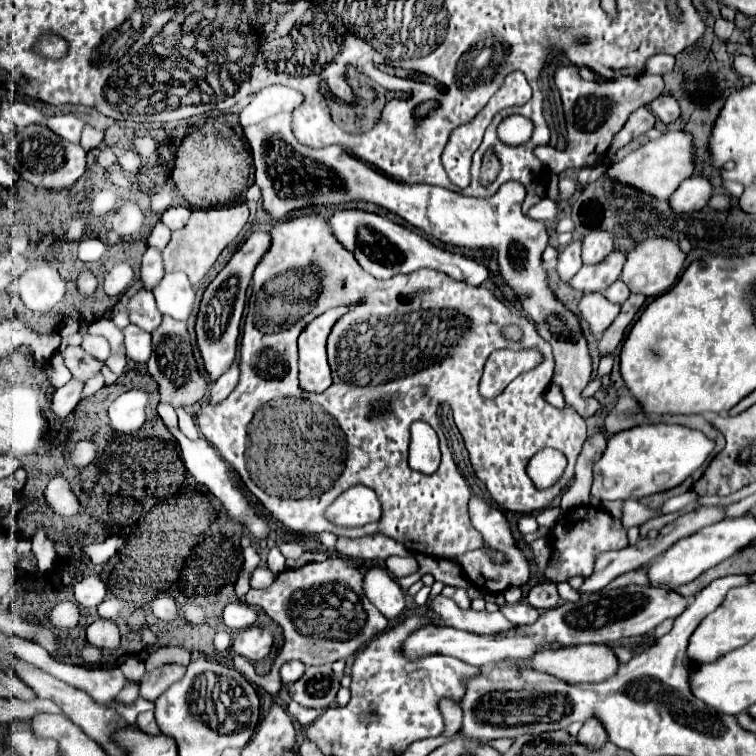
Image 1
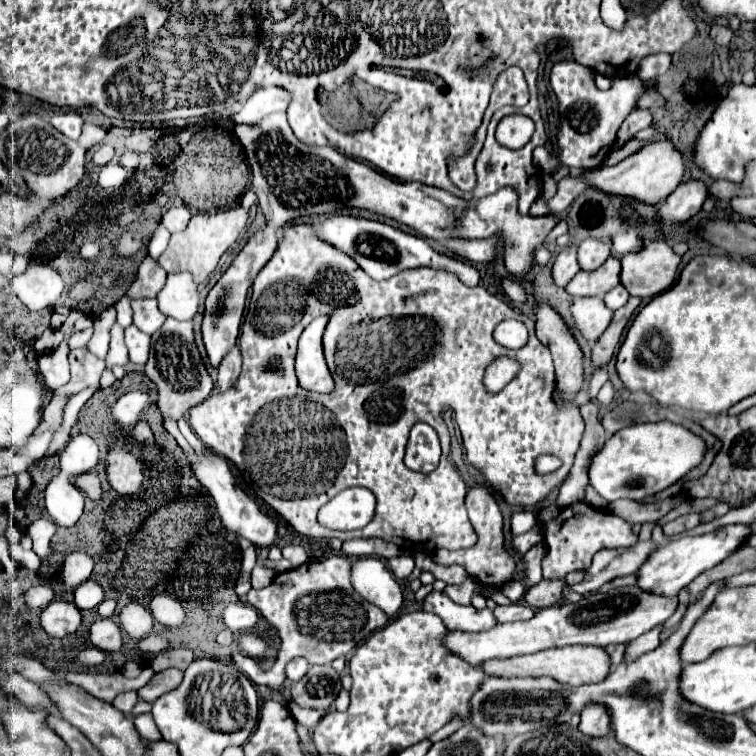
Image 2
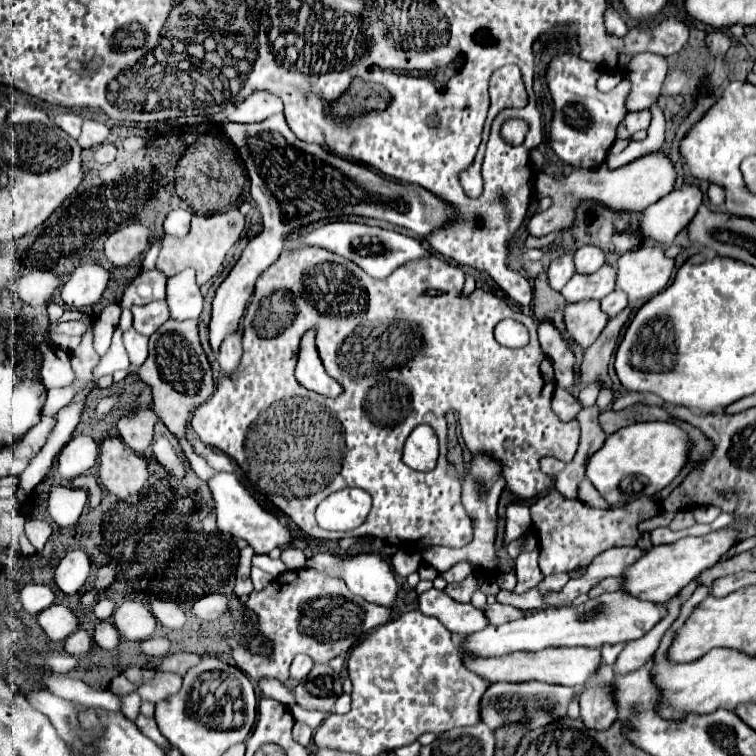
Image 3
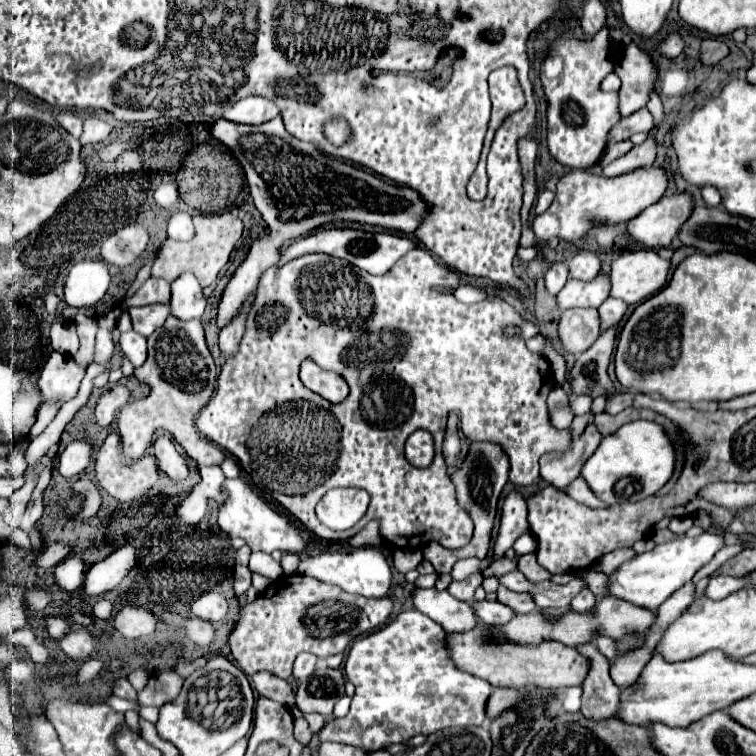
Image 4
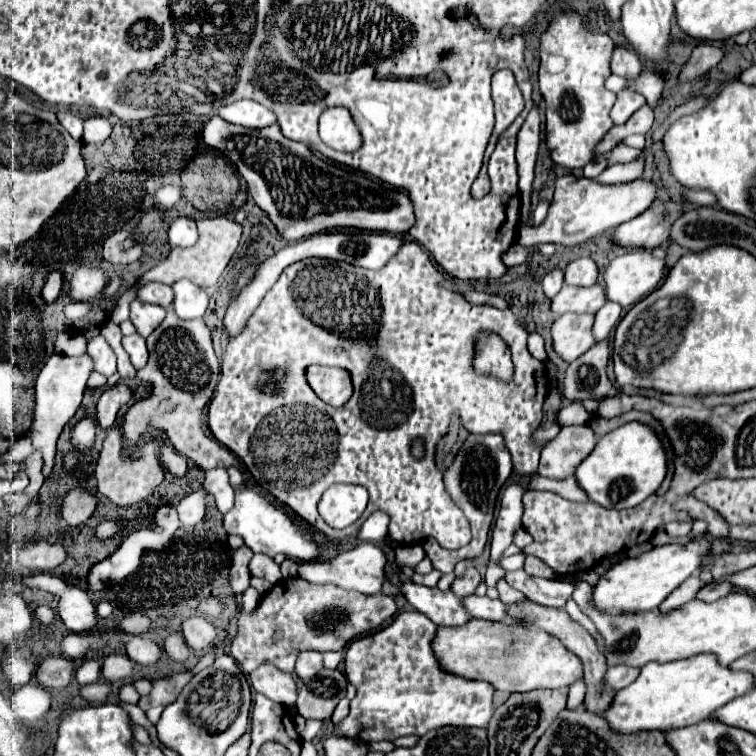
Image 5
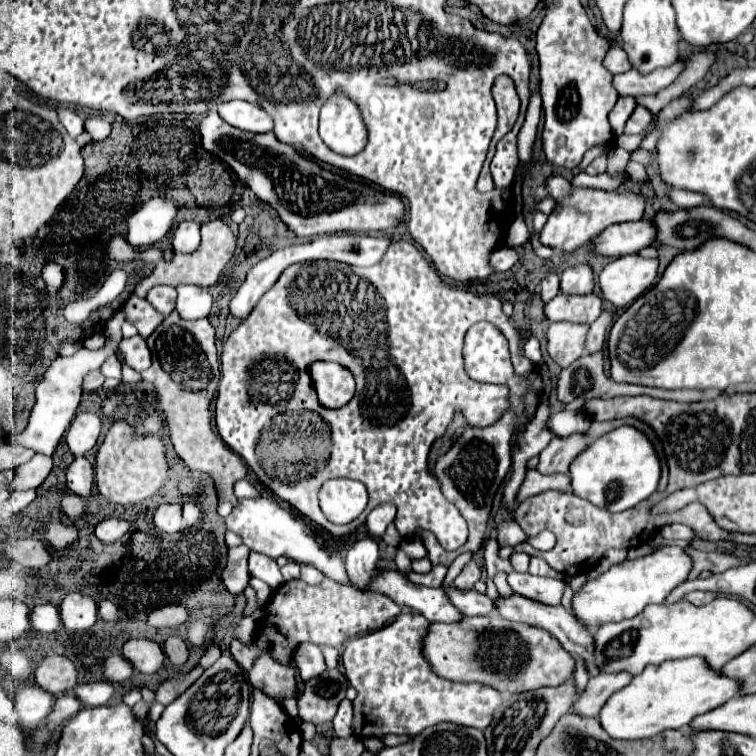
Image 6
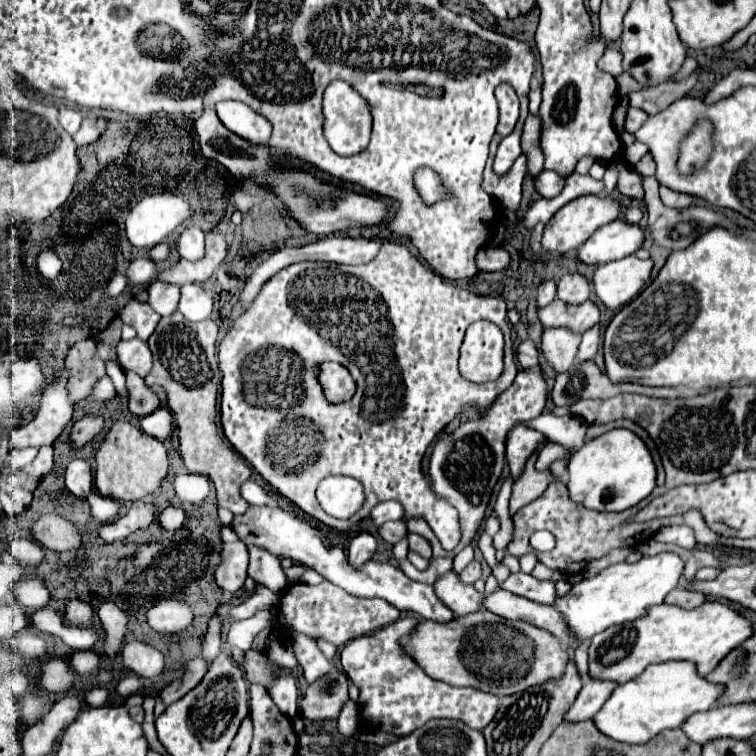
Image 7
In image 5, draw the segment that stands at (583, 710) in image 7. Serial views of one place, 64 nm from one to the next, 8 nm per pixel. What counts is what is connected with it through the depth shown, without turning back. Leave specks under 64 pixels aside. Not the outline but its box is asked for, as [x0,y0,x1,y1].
[604,666,640,690]

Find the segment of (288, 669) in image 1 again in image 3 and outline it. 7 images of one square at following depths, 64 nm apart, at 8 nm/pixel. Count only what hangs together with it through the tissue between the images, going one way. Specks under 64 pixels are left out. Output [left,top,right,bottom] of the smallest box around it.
[290,654,314,682]

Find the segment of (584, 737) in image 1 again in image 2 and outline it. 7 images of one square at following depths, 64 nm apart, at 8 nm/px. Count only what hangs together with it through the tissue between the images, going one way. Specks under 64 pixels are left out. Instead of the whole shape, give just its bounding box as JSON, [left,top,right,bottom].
[580,704,610,736]

